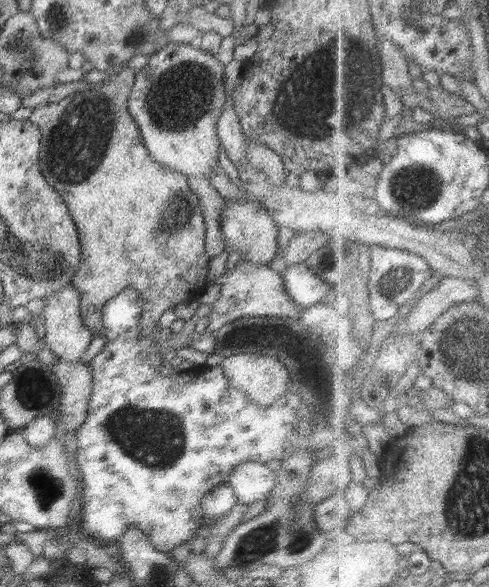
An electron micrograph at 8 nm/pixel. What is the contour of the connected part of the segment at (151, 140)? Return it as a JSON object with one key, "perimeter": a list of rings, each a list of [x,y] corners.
{"perimeter":[[[167,43],[147,58],[147,64],[136,70],[135,82],[127,102],[127,109],[139,127],[143,145],[158,164],[177,170],[186,178],[196,175],[209,179],[210,173],[219,167],[217,121],[226,102],[223,90],[223,65],[216,56],[201,50],[196,43]]]}

